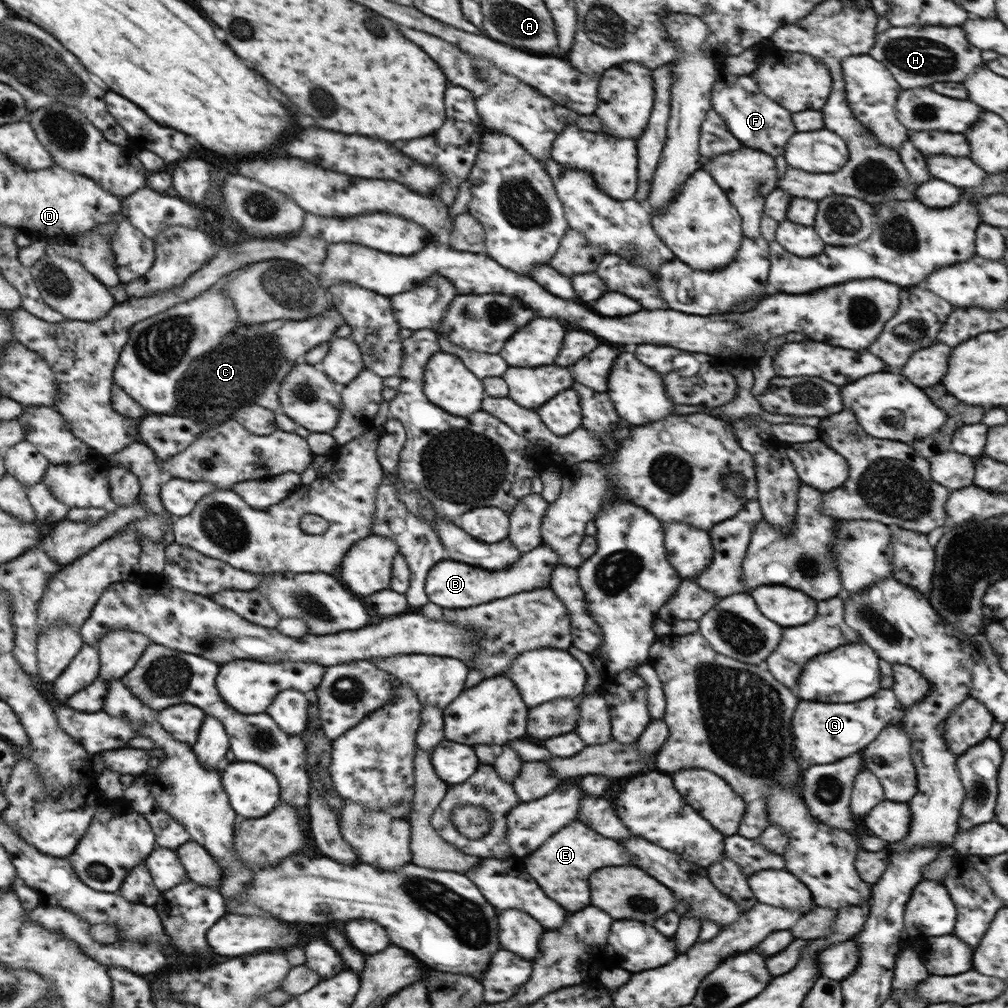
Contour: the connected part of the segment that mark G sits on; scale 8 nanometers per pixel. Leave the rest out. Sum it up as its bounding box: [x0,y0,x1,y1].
[792,688,905,765]

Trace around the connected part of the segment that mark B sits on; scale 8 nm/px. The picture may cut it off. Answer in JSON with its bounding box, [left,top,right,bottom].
[426,544,558,608]

